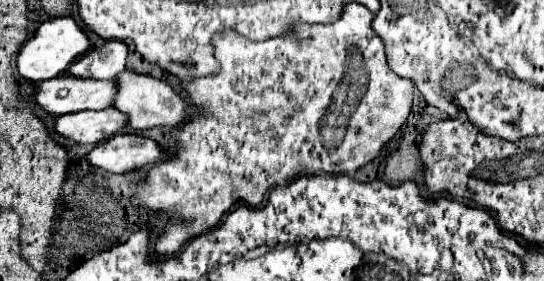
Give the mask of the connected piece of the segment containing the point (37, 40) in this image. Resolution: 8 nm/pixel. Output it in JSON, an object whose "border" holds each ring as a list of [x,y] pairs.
{"border":[[[72,17],[50,19],[40,25],[40,29],[30,37],[18,53],[18,73],[28,81],[44,81],[64,73],[80,55],[90,49],[90,37]]]}

